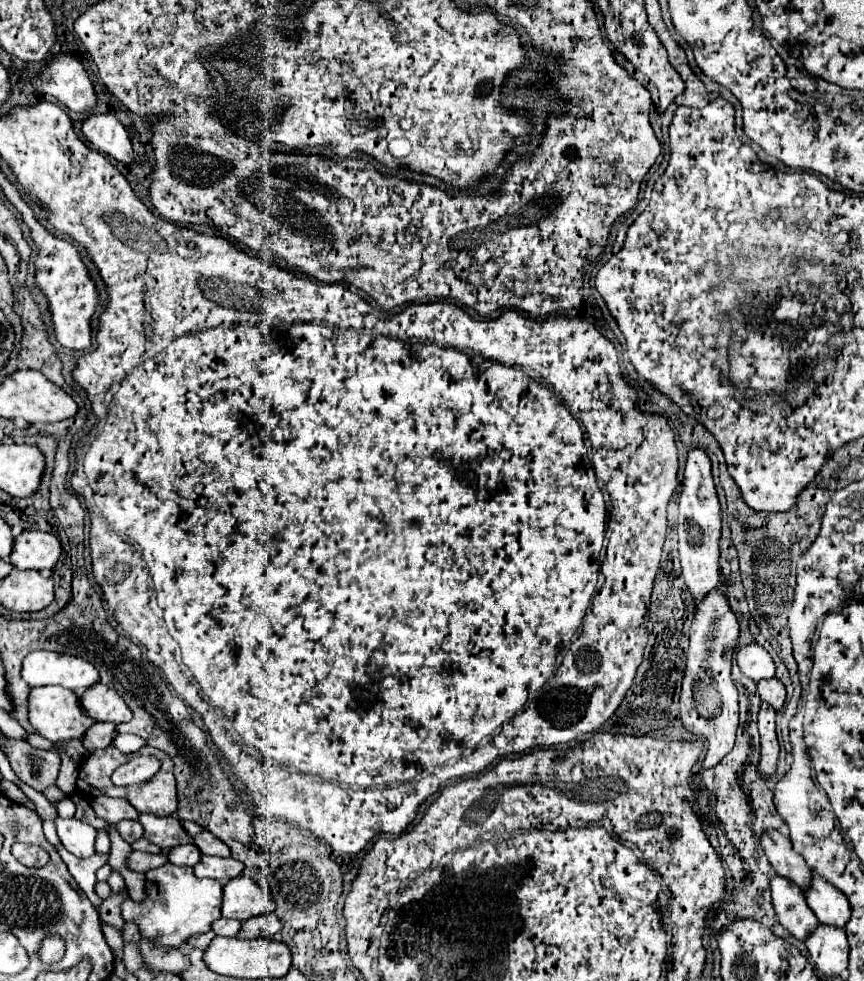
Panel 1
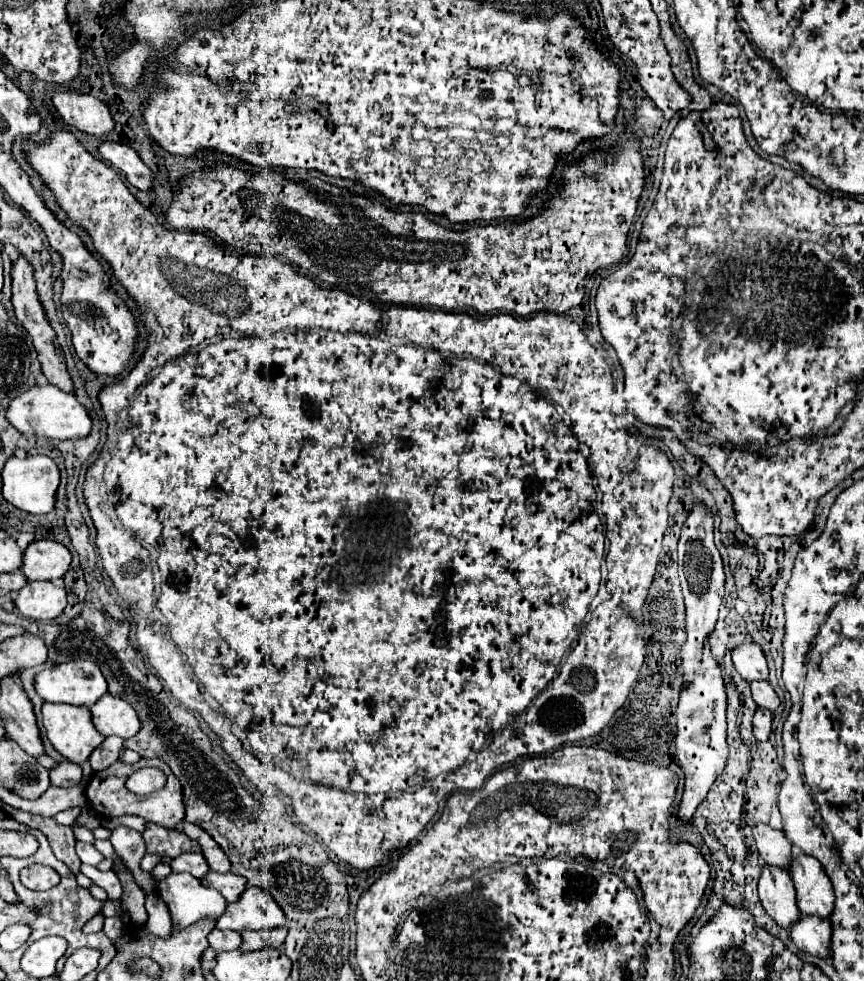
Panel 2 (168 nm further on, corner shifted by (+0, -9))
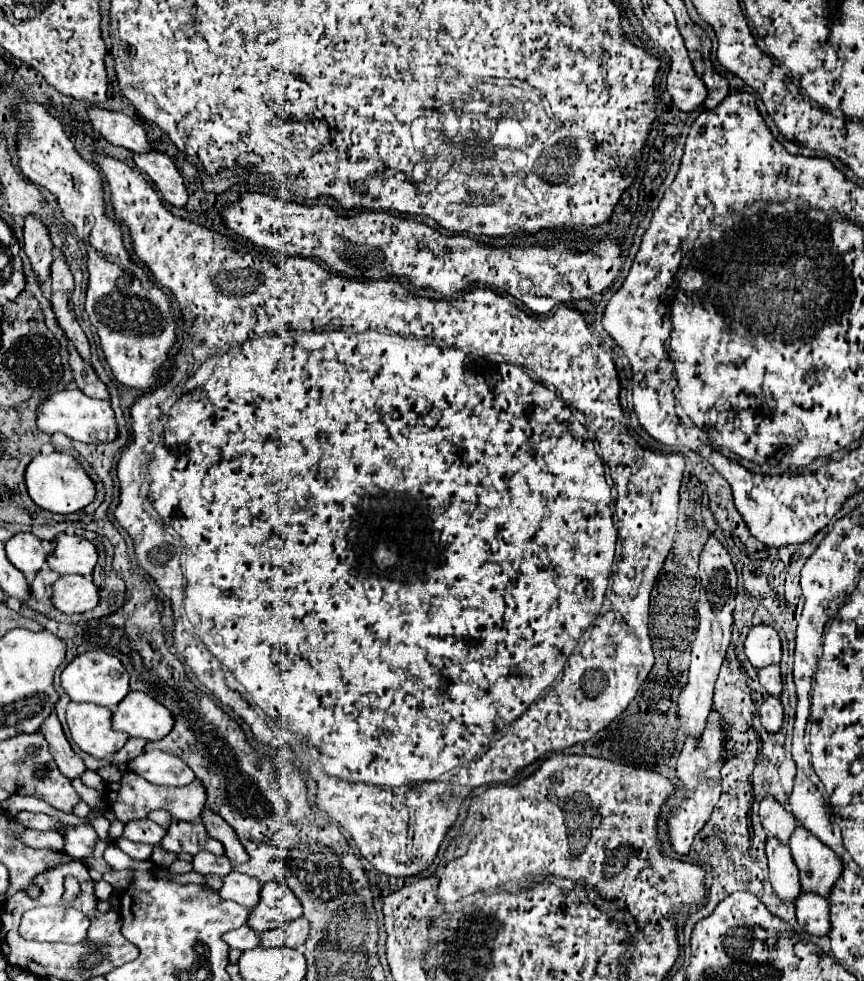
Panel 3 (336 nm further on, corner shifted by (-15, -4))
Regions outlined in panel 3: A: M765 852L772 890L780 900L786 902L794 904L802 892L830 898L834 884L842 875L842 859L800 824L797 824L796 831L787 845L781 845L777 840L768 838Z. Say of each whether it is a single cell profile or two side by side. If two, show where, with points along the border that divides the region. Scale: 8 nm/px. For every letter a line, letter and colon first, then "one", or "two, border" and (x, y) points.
A: two, border (787, 844), (793, 862), (798, 869), (800, 888), (803, 891)

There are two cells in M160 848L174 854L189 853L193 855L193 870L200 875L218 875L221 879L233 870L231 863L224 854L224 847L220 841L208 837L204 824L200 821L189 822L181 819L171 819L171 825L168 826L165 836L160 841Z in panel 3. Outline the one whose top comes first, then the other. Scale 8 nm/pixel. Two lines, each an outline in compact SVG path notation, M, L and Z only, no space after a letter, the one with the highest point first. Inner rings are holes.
M171 819L165 836L160 841L160 848L174 854L189 853L196 855L200 851L208 851L213 855L223 855L224 847L220 841L208 837L204 824L200 821L189 822Z
M200 851L193 856L192 866L193 870L200 875L218 875L221 879L228 875L233 870L233 863L231 863L223 855L213 855L208 851Z

